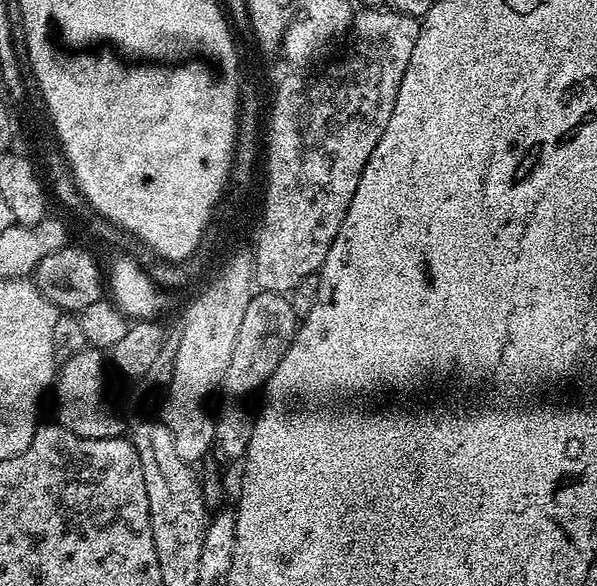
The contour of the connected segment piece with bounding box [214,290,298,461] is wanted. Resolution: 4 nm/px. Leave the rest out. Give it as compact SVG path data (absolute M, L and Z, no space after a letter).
M257 291L250 298L250 306L246 306L246 315L242 318L242 327L238 330L238 338L234 342L234 354L230 354L230 366L226 366L226 374L222 392L229 396L224 409L215 413L216 443L215 451L221 452L230 459L239 461L250 446L253 413L244 409L240 399L251 392L259 393L264 383L278 370L278 362L286 354L296 336L298 318L292 309L292 301L287 295L279 292Z

